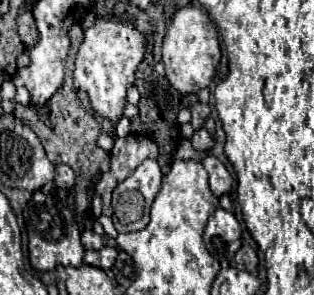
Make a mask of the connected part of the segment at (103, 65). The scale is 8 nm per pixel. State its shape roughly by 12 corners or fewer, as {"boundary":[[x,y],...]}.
{"boundary":[[95,20],[73,74],[91,108],[119,120],[147,36],[131,22]]}

